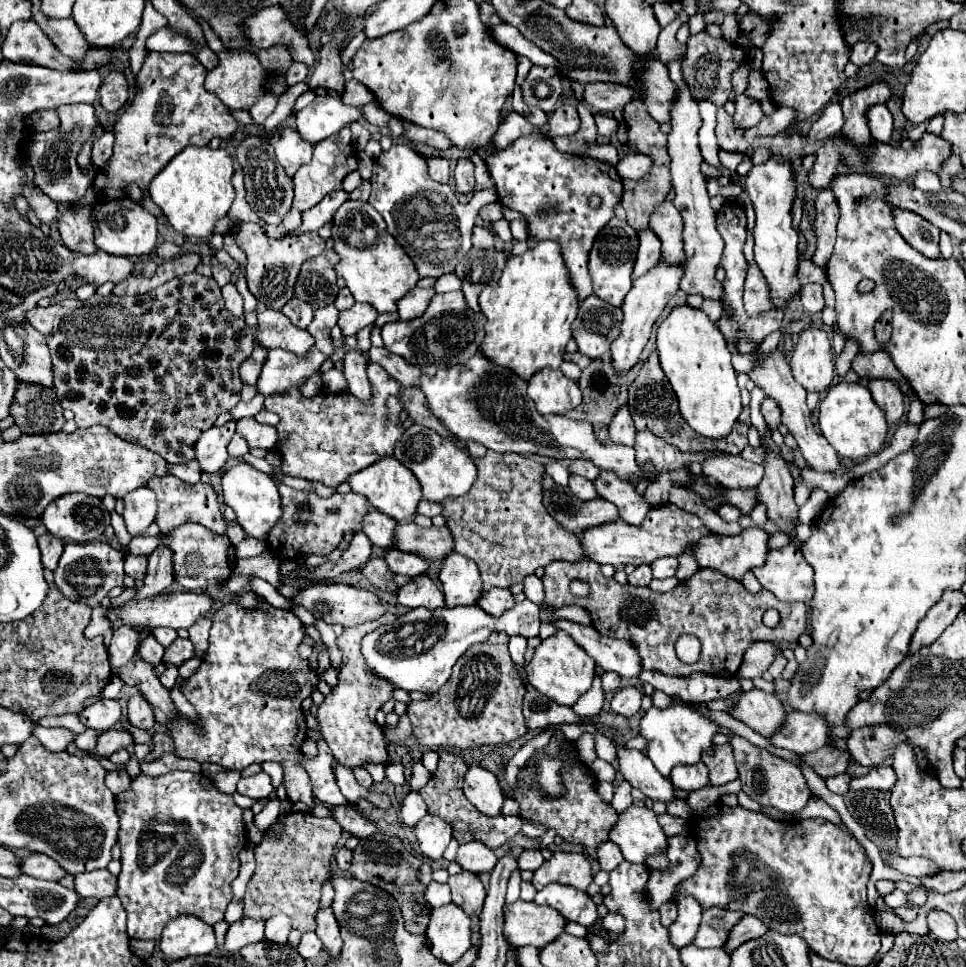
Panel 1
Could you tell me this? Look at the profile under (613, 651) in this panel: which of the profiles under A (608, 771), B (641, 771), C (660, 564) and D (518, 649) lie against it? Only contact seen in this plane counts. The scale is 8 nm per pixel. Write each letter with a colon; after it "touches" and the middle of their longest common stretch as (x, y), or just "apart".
A: apart
B: apart
C: apart
D: apart

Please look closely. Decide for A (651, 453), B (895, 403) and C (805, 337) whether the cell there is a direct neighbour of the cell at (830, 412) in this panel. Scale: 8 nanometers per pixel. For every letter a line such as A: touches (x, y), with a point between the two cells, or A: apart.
A: apart
B: touches (878, 406)
C: touches (829, 387)

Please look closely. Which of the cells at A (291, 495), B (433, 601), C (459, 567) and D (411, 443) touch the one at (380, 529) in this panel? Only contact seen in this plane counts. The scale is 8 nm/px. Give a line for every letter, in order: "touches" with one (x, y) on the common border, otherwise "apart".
A: touches (364, 518)
B: apart
C: apart
D: apart

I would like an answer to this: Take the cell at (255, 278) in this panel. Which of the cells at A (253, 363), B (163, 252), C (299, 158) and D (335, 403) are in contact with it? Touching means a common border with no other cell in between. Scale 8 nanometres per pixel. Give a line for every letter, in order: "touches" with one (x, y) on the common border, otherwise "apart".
A: apart
B: apart
C: apart
D: apart

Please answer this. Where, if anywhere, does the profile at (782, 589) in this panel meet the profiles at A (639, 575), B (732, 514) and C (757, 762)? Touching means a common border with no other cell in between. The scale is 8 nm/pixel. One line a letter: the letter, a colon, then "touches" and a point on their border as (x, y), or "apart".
A: apart
B: apart
C: apart

